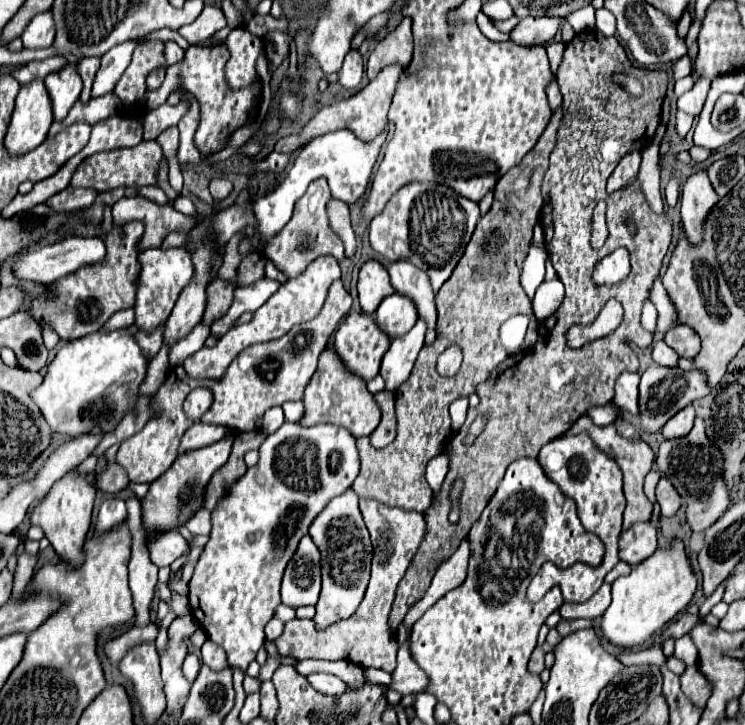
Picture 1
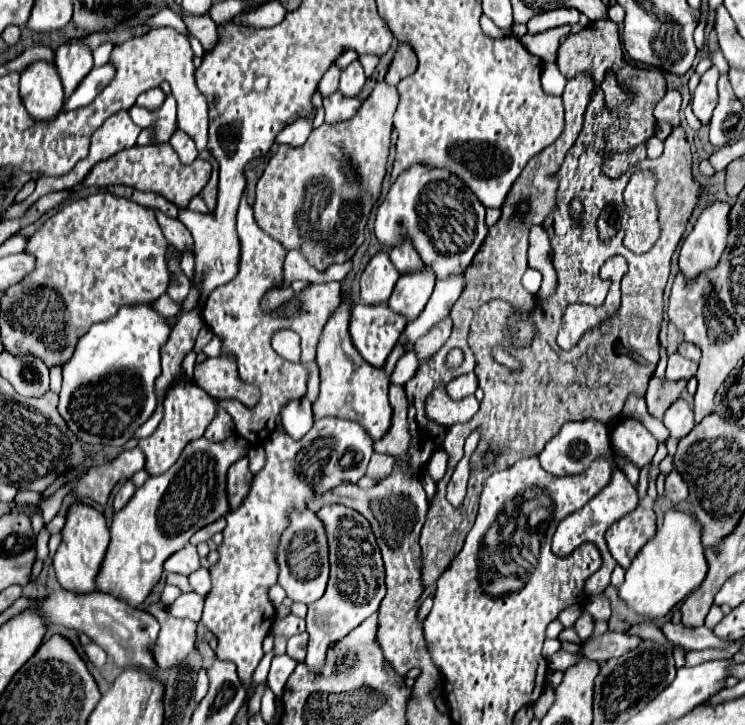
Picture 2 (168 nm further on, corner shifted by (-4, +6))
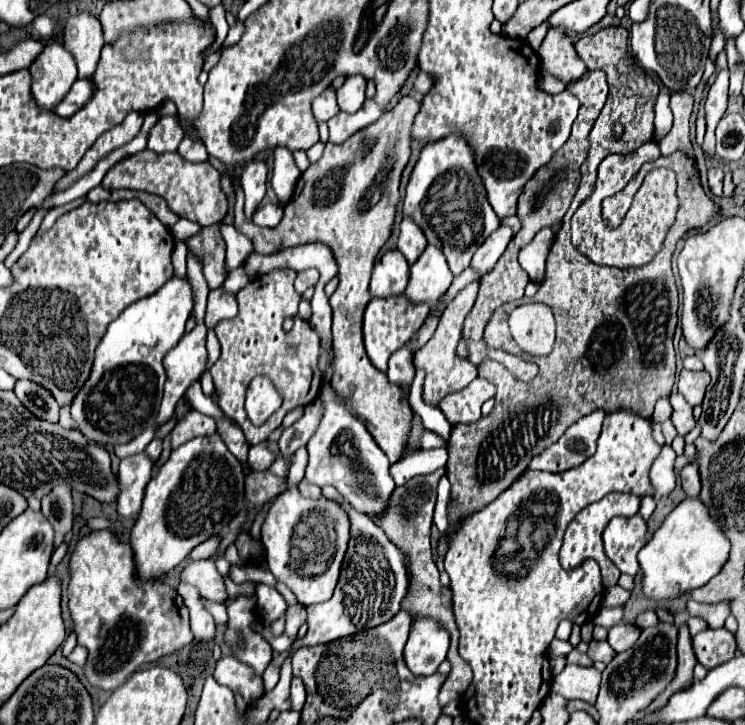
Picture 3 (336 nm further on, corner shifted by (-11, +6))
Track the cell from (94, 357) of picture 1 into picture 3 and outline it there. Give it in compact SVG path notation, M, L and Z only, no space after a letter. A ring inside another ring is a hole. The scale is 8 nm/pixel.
M171 278L155 294L141 298L135 304L127 306L123 314L107 326L103 340L97 344L91 374L71 402L71 418L75 420L79 432L89 442L103 444L103 446L127 444L135 436L139 436L141 432L145 432L147 428L155 424L157 414L159 414L161 396L163 396L163 384L167 378L165 368L163 368L163 358L183 338L185 322L191 316L191 310L193 310L193 294L191 294L189 282Z

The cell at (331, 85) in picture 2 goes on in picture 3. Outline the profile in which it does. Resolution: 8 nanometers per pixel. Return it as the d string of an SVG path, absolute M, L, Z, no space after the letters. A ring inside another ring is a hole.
M333 86L325 88L325 90L315 98L313 112L315 112L317 122L329 120L331 116L335 116L335 114L339 112L339 104L337 104L337 96L335 96L335 88L333 88Z

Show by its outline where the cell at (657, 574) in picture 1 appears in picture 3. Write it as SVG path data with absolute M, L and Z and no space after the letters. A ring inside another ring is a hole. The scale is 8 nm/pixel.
M685 498L667 518L665 522L657 528L653 538L645 544L645 548L639 552L639 568L641 568L641 590L645 598L657 600L657 602L669 602L679 598L685 592L691 592L693 588L705 586L725 564L729 556L729 540L723 536L719 526L711 520L707 508L699 498Z

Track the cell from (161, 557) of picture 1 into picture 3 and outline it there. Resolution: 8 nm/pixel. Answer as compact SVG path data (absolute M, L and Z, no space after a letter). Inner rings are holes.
M207 558L207 560L189 560L189 564L181 572L181 580L185 584L191 584L191 586L199 588L201 596L205 596L209 600L215 600L215 602L227 600L223 576L217 572L215 562L211 558Z

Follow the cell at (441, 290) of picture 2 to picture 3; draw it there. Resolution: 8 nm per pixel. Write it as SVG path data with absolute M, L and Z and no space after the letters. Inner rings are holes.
M499 226L497 232L493 232L473 254L471 268L479 274L479 280L491 272L491 268L497 264L501 254L505 252L509 240L513 238L513 232L509 226Z

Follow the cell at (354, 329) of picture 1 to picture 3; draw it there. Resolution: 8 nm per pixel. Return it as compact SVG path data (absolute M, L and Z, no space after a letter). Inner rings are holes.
M389 296L389 298L373 298L363 316L363 338L365 338L365 350L373 362L375 368L387 370L387 362L395 350L405 346L417 330L423 326L431 306L429 304L409 304L407 298L401 296Z

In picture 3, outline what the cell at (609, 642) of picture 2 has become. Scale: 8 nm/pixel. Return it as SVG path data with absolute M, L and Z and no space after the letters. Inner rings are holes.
M591 640L589 642L589 650L587 650L589 658L595 662L595 660L601 660L601 662L609 662L613 656L615 656L615 650L611 648L611 644L607 640Z

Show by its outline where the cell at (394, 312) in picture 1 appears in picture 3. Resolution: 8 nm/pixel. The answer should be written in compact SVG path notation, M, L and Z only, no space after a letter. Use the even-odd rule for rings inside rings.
M427 246L421 258L409 268L409 284L405 296L411 304L435 304L449 288L453 274L449 272L443 252L435 246Z

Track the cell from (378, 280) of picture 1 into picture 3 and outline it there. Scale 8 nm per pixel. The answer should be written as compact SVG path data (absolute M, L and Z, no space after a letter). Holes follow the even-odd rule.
M389 250L373 268L371 278L371 296L389 298L403 294L409 278L409 266L405 256L399 250Z

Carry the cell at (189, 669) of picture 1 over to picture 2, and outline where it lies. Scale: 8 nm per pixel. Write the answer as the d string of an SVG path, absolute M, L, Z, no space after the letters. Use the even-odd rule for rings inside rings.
M200 670L200 672L198 672L198 682L196 682L196 694L194 694L196 702L200 702L200 700L206 696L206 692L208 692L208 678L206 678L206 670Z

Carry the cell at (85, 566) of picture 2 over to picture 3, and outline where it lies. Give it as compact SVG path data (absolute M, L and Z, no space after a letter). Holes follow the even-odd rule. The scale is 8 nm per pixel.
M93 530L93 532L89 532L85 538L81 538L81 540L75 544L75 550L71 552L71 558L69 558L69 586L67 586L67 594L69 594L71 618L73 618L73 622L75 622L77 642L89 650L89 658L87 658L87 664L85 664L85 674L87 674L89 682L91 682L93 686L97 686L97 688L115 690L115 688L121 686L135 670L139 670L139 668L143 668L143 666L147 666L147 664L153 664L153 662L157 662L159 658L163 658L163 656L167 656L167 654L173 654L173 652L177 652L177 650L181 650L181 648L185 648L187 644L193 642L189 612L181 596L178 596L175 589L169 588L169 586L161 586L159 582L139 584L137 578L135 578L135 562L133 562L131 546L127 546L125 542L121 542L121 540L117 538L117 534L111 532L111 530Z

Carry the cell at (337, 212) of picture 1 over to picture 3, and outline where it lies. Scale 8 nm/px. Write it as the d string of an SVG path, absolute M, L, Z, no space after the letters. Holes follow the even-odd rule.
M307 268L297 272L297 280L295 280L295 290L299 294L303 294L309 286L315 286L315 282L319 280L319 270L317 268Z

